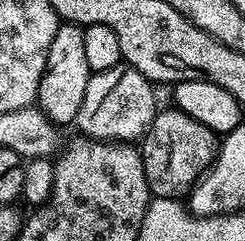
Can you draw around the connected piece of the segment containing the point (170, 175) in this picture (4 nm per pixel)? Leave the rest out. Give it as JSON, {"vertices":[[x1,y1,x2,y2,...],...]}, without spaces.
{"vertices":[[162,108,139,145,149,192,153,197,180,198,200,181,213,164,219,148,218,134,212,133,199,119,191,119,182,109]]}

